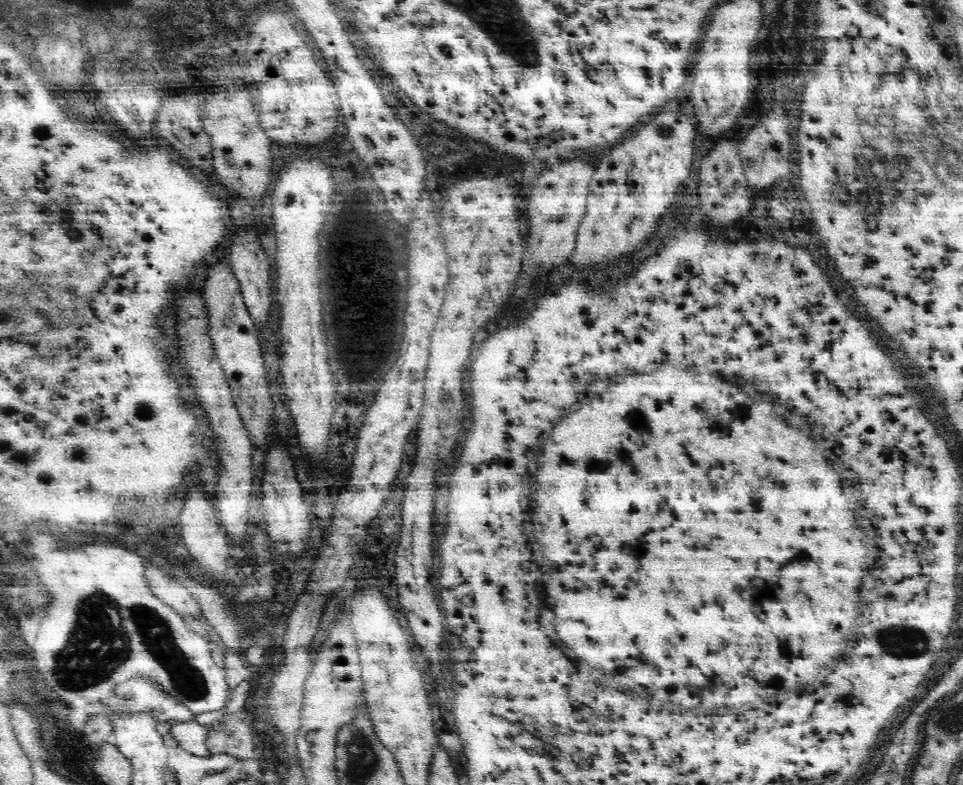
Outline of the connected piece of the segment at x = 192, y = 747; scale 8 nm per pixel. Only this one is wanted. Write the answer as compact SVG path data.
M221 720L210 724L199 724L194 721L184 723L173 723L170 729L170 735L174 735L178 746L182 747L186 752L198 757L208 757L210 753L205 745L207 734L214 727L221 727L223 722Z

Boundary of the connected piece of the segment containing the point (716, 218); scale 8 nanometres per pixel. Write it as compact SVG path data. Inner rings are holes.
M720 140L710 152L708 156L700 162L700 170L698 170L698 194L700 194L700 202L702 202L702 210L704 214L712 220L712 224L716 226L728 226L734 220L738 220L740 216L744 216L752 204L752 192L748 187L742 159L739 155L738 146L732 140Z

